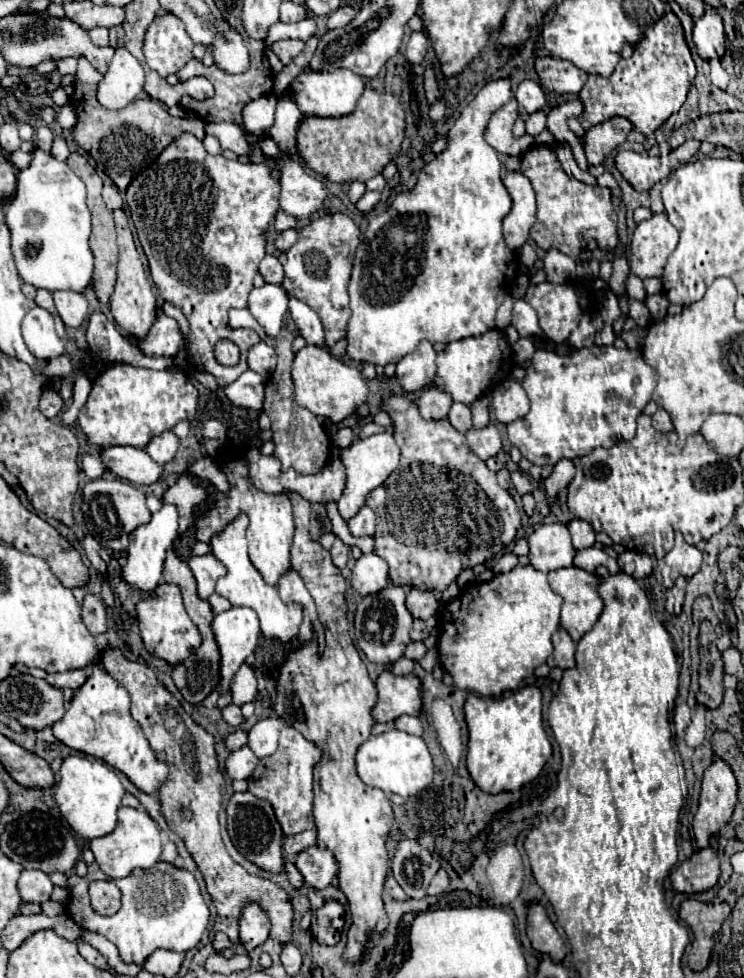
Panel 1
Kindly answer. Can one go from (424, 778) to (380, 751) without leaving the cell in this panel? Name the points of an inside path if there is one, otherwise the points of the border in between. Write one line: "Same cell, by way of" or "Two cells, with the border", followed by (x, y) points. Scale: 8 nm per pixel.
Same cell, by way of (404, 758)

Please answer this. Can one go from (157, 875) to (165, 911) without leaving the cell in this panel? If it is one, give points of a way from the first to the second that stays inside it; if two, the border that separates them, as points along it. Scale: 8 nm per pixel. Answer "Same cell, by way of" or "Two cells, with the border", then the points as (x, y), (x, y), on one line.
Same cell, by way of (160, 908)

